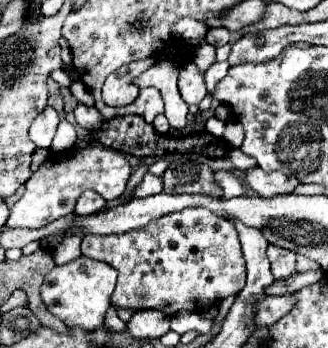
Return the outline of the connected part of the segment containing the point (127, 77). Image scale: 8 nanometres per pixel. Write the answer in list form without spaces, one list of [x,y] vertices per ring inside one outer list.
[[[145,58],[139,62],[131,62],[127,66],[121,66],[117,72],[113,72],[105,84],[103,84],[103,102],[107,106],[127,106],[137,98],[139,86],[135,84],[135,78],[159,62],[159,58]]]

